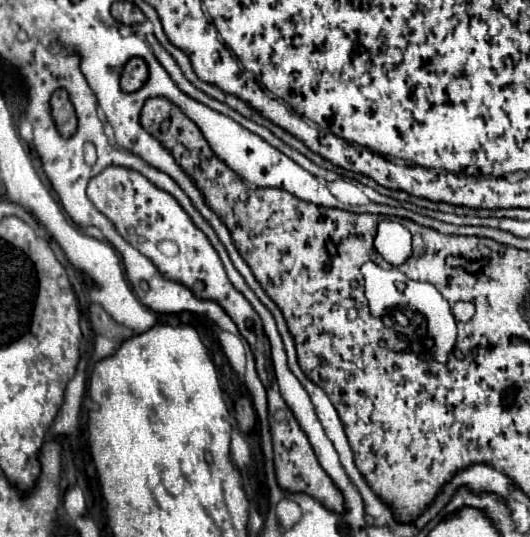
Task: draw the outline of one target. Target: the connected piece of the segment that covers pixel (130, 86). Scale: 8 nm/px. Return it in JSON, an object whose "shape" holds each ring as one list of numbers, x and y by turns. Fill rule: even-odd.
{"shape":[[131,58,125,68,123,68,123,74,121,74,121,88,125,92,135,92,139,90,145,82,147,82,147,76,149,76,149,70,147,70,147,64,141,60,141,58]]}

